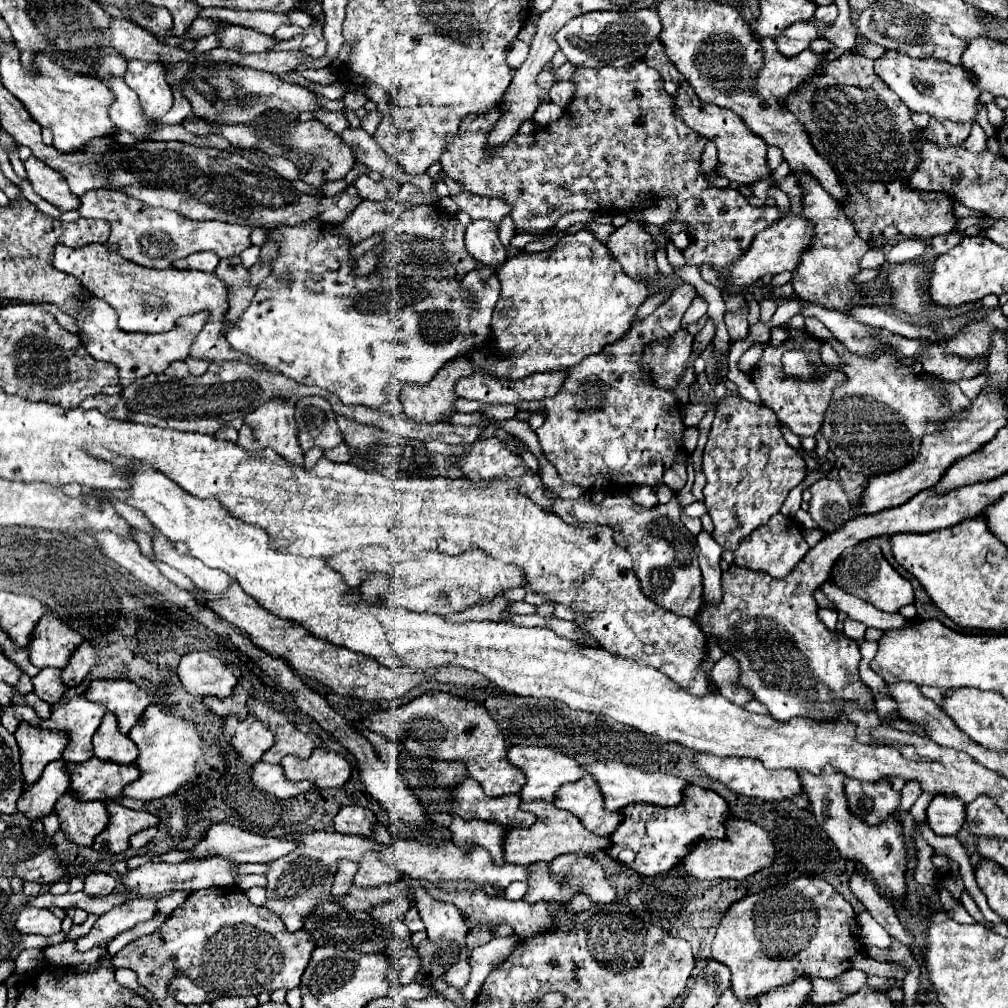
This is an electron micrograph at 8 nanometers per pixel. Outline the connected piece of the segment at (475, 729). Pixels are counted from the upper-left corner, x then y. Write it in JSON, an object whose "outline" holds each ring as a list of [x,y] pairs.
{"outline":[[[424,692],[408,704],[392,710],[374,712],[364,720],[368,730],[384,734],[404,748],[412,756],[432,756],[438,760],[464,760],[470,778],[480,782],[486,794],[518,794],[526,776],[518,766],[506,758],[508,742],[502,728],[492,720],[484,704],[476,698],[460,698],[448,692]]]}

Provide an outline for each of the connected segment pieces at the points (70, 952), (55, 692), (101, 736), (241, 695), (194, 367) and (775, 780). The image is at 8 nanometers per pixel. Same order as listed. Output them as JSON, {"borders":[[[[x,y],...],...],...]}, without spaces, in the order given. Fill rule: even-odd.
{"borders":[[[[64,940],[56,946],[48,946],[44,950],[44,958],[52,966],[76,966],[76,964],[94,966],[98,962],[98,948],[78,952],[74,940]]],[[[42,668],[40,674],[32,678],[34,692],[48,704],[56,704],[66,692],[66,686],[64,686],[60,674],[62,674],[60,668]]],[[[106,712],[100,728],[92,738],[92,744],[94,744],[94,756],[100,760],[132,764],[138,758],[136,744],[118,730],[118,722],[112,712]]],[[[236,686],[234,694],[228,698],[214,698],[206,696],[204,704],[218,716],[236,716],[236,718],[246,718],[248,716],[248,692],[242,686]]],[[[188,358],[186,364],[188,364],[188,368],[190,368],[190,372],[194,376],[200,376],[200,374],[204,374],[208,370],[210,360],[204,360],[204,358]]],[[[696,754],[694,764],[700,770],[704,770],[712,780],[726,784],[730,790],[742,796],[752,796],[762,800],[786,800],[802,790],[800,778],[794,770],[768,770],[760,764],[760,760],[752,760],[752,758],[716,758],[710,754]]]]}

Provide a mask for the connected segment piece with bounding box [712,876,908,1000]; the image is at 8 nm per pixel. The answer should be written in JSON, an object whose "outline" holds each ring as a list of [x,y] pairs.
{"outline":[[[802,876],[798,880],[778,884],[774,888],[744,896],[742,900],[734,902],[728,908],[728,912],[722,916],[720,926],[716,930],[716,936],[712,942],[712,958],[726,964],[732,972],[732,978],[734,978],[732,991],[740,1000],[790,984],[792,980],[796,980],[796,976],[802,976],[802,974],[806,974],[808,978],[818,978],[818,976],[834,978],[850,968],[862,970],[866,974],[904,980],[904,976],[908,974],[906,966],[902,962],[896,962],[896,964],[876,962],[870,956],[866,956],[862,944],[854,936],[854,930],[856,930],[856,914],[852,906],[828,882],[820,878]]]}

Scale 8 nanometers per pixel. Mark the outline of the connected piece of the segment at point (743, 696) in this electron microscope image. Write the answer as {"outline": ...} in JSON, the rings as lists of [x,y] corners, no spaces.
{"outline":[[[724,656],[722,660],[718,660],[714,664],[714,668],[712,668],[712,680],[720,688],[720,694],[728,696],[728,700],[732,700],[734,704],[744,706],[748,700],[752,700],[752,696],[748,696],[748,692],[738,688],[738,684],[736,684],[736,674],[738,672],[740,670],[738,670],[736,660],[732,660],[730,656]]]}

